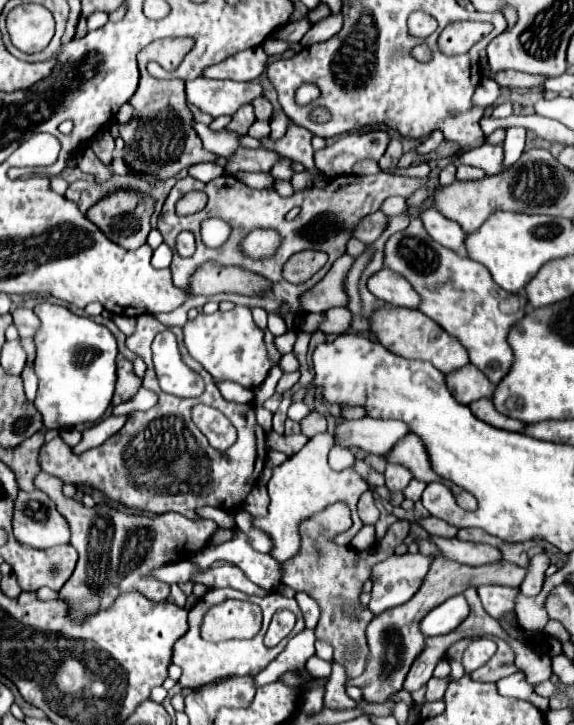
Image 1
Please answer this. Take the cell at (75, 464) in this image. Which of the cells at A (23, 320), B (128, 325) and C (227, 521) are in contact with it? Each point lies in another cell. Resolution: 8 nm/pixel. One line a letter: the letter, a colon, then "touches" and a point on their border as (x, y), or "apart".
A: apart
B: touches (135, 328)
C: touches (209, 505)

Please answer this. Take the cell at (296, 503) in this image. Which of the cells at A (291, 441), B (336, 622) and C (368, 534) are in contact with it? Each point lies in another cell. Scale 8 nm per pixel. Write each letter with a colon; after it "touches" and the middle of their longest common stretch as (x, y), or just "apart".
A: touches (300, 449)
B: touches (299, 534)
C: touches (355, 534)

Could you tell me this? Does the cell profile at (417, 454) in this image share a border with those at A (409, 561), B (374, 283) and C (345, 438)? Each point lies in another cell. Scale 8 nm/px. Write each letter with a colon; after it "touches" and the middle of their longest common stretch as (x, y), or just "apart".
A: apart
B: apart
C: touches (396, 443)

